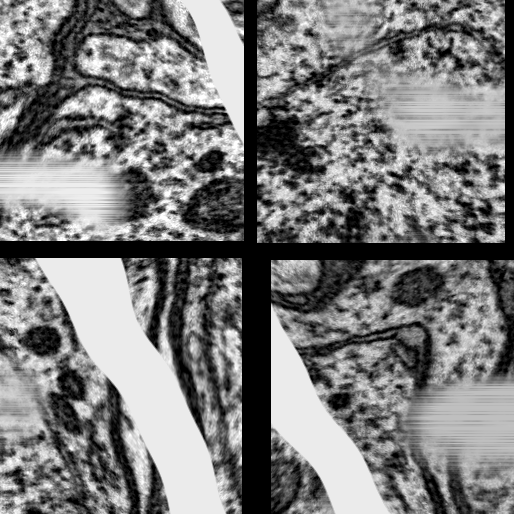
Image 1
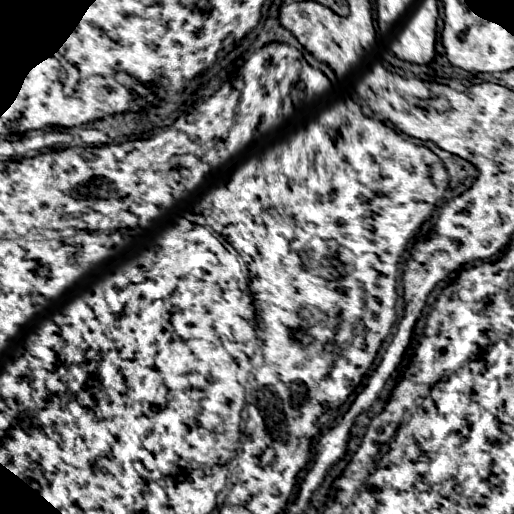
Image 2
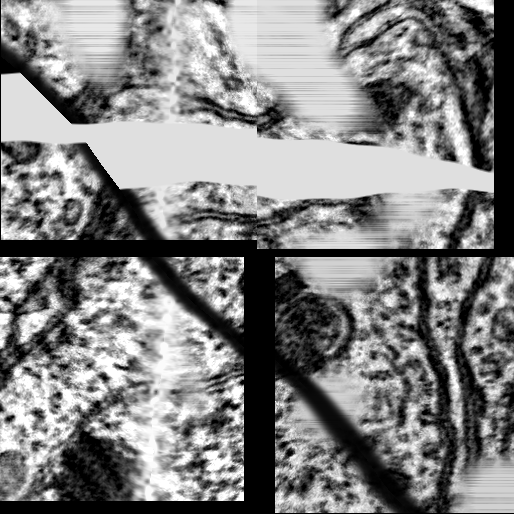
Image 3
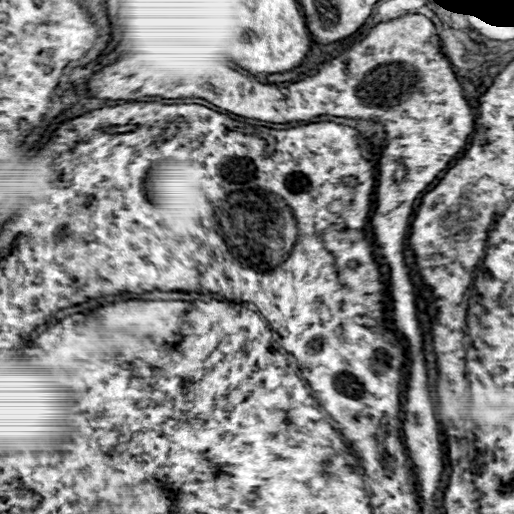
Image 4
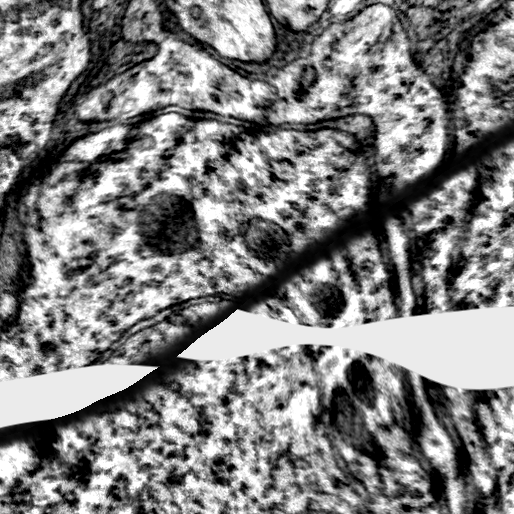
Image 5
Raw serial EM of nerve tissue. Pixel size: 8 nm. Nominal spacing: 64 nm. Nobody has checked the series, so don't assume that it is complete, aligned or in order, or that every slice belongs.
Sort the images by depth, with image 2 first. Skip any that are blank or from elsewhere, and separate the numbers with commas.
2, 5, 1, 3, 4

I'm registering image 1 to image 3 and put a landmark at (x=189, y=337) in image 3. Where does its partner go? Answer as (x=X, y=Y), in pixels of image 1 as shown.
(x=90, y=234)

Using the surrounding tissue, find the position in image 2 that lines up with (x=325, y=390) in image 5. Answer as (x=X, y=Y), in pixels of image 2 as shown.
(x=257, y=371)

